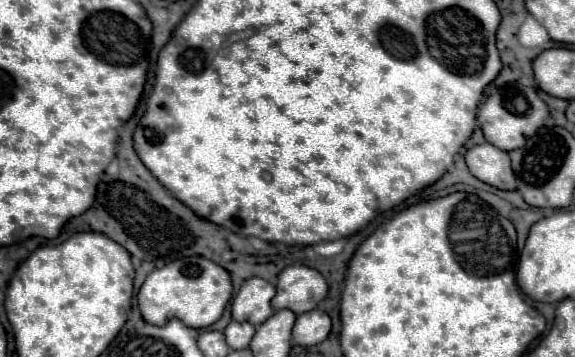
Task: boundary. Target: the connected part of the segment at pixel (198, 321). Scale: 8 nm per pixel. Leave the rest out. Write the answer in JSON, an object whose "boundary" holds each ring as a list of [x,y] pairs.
{"boundary":[[[189,256],[173,260],[159,270],[153,270],[145,278],[137,294],[137,302],[141,316],[149,324],[161,326],[167,324],[171,318],[179,318],[189,328],[207,328],[221,318],[227,302],[231,300],[231,294],[233,294],[233,284],[229,272],[223,266],[203,256]]]}

